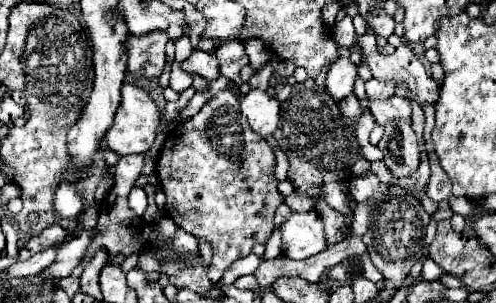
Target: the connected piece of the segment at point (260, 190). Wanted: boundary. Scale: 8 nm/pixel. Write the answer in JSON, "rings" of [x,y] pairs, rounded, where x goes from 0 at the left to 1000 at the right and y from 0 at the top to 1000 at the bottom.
{"rings":[[[450,297],[429,317],[389,389],[353,422],[345,462],[333,462],[317,528],[317,587],[333,634],[333,700],[373,766],[425,805],[429,865],[417,911],[429,931],[450,911],[450,891],[466,865],[498,851],[514,805],[538,805],[546,766],[554,759],[550,713],[571,653],[558,634],[563,594],[550,574],[550,548],[554,515],[546,482],[534,455],[502,429],[502,409],[482,356],[482,323],[470,297]]]}

